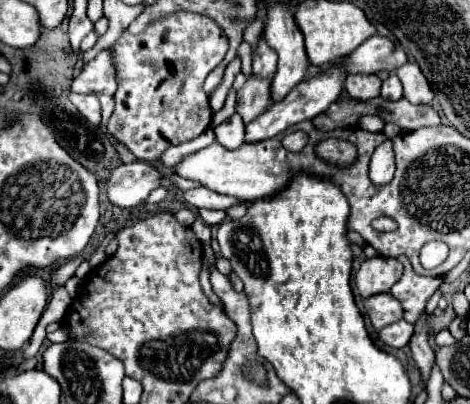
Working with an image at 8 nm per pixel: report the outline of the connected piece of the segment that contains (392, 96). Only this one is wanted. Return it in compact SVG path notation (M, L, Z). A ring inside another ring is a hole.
M390 75L384 83L382 83L382 97L390 99L390 101L398 101L402 99L402 85L400 85L400 79L396 75Z

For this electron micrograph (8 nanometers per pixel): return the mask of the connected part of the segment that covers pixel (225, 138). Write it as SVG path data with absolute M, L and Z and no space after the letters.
M236 113L228 121L224 121L222 125L214 127L214 133L216 133L216 141L220 145L224 145L226 149L236 149L244 143L244 121Z

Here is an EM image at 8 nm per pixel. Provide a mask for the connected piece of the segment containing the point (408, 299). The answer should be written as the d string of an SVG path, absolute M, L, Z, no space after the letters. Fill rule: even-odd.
M398 257L398 261L404 263L404 273L402 273L402 279L394 285L394 289L390 289L390 293L398 297L398 301L402 303L403 319L414 325L425 310L430 295L440 287L442 279L416 275L410 269L410 263L406 261L406 257ZM410 313L414 313L414 317L410 317Z

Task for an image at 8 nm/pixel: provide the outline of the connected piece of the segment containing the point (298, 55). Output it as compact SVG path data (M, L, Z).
M266 1L264 35L266 35L266 41L270 43L270 47L278 53L278 69L272 79L272 101L278 101L278 99L286 97L286 93L290 93L290 89L294 85L300 83L300 79L306 75L308 65L310 65L306 47L304 47L304 35L298 29L296 19L294 19L294 9L282 1Z

